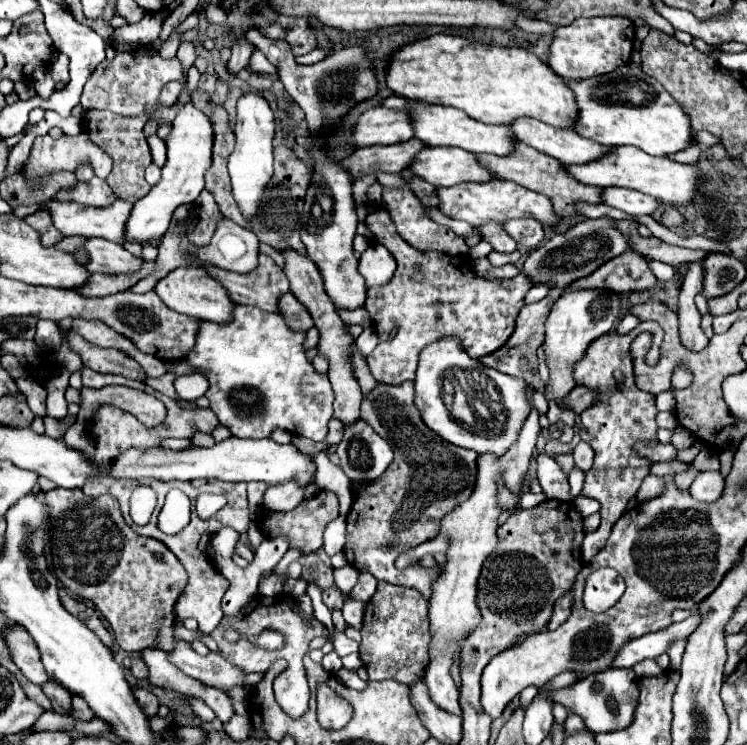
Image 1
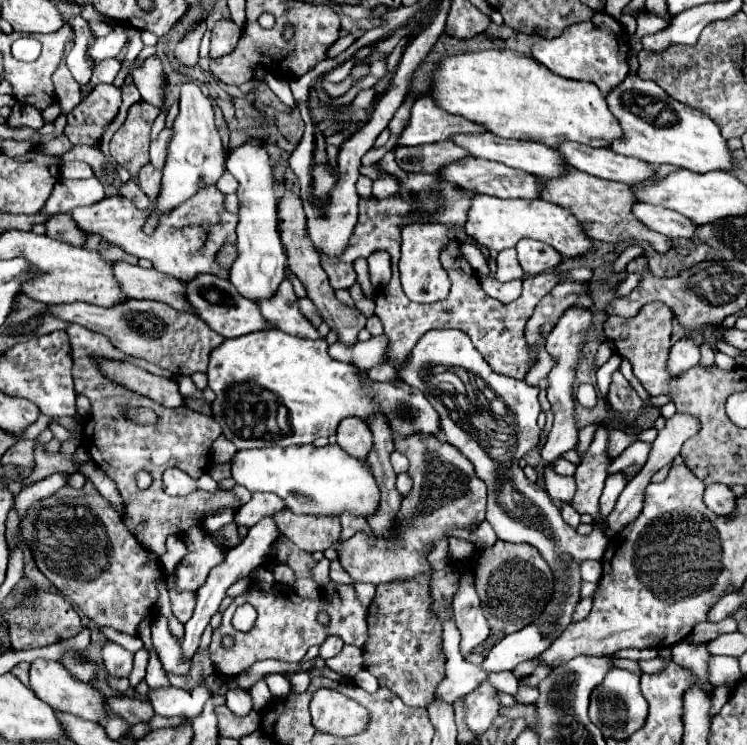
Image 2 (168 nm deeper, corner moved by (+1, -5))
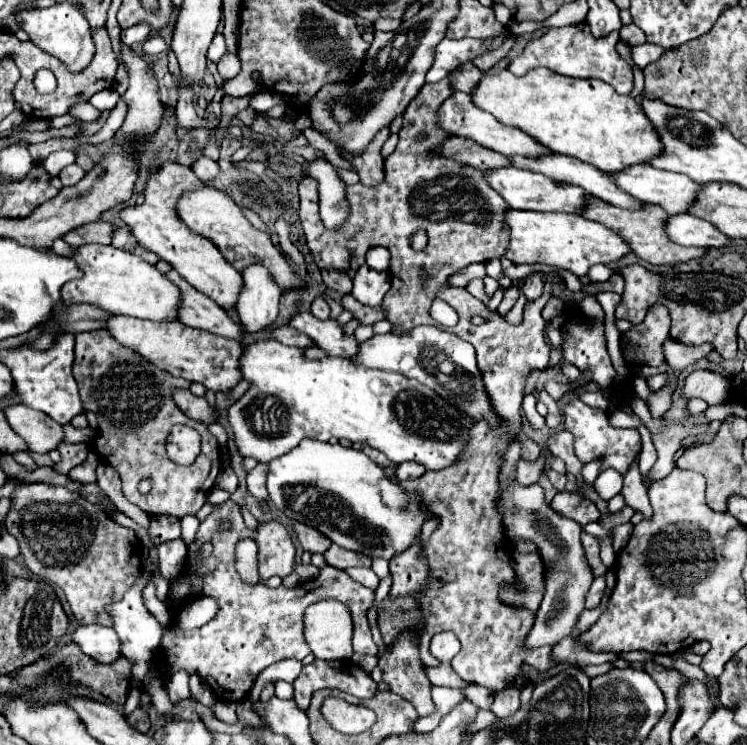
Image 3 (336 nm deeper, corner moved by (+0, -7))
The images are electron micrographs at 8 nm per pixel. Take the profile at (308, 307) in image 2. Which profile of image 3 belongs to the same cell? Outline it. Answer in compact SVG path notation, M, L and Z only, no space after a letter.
M317 297L313 303L311 303L311 313L317 317L317 319L329 319L329 305L327 305L327 301L325 299L321 299L321 297Z

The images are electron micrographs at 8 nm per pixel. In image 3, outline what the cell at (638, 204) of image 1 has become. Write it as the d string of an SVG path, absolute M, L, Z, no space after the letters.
M689 213L669 215L665 221L667 237L679 245L691 247L723 247L727 245L727 235L717 231L711 223L697 219Z

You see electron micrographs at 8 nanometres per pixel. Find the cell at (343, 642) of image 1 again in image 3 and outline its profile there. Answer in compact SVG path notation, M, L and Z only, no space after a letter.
M319 601L305 611L305 639L317 659L349 659L353 623L339 601Z

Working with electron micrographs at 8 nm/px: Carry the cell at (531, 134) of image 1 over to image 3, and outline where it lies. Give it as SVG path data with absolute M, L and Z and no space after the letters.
M639 163L639 165L627 167L623 171L609 173L609 177L625 193L629 193L629 195L633 195L633 197L637 197L641 201L647 201L647 203L659 203L661 207L665 207L665 211L669 215L685 213L687 207L691 205L691 201L695 201L695 195L697 195L697 189L699 189L699 185L693 179L687 179L687 175L679 175L679 173L673 173L673 171L655 169L655 167L647 165L647 163Z

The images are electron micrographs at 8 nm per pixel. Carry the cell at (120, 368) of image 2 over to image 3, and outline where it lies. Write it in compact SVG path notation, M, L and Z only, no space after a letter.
M175 389L173 391L173 401L191 419L203 421L207 425L215 421L213 407L209 407L209 403L203 397L195 397L189 389Z

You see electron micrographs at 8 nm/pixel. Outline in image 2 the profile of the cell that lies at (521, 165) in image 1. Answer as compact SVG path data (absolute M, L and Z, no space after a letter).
M570 169L566 175L562 175L558 179L544 181L542 199L556 203L564 209L570 209L572 215L586 227L586 233L592 239L600 239L604 243L624 243L630 239L632 241L644 241L644 243L650 243L652 249L658 253L666 253L674 247L670 237L664 237L660 233L654 233L652 229L646 229L646 225L642 225L634 217L632 207L634 207L634 203L638 203L638 199L628 185L598 179L598 177L586 175L578 169Z

